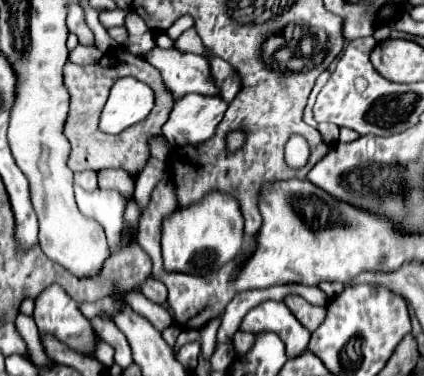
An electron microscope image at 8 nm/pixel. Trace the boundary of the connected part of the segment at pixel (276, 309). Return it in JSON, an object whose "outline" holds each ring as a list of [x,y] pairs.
{"outline":[[[265,301],[259,307],[251,309],[245,315],[239,331],[251,331],[253,335],[259,331],[275,331],[285,343],[287,357],[303,355],[311,335],[299,321],[295,321],[285,303],[279,301]]]}

